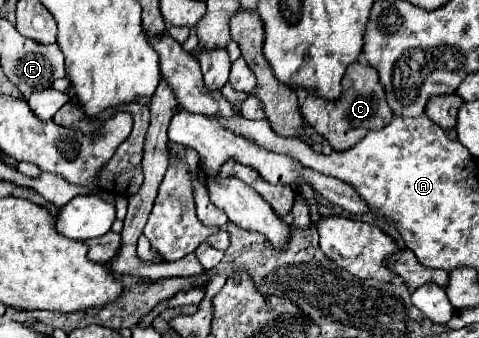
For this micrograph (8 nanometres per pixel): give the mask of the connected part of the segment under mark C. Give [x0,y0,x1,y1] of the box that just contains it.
[303,63,393,151]

